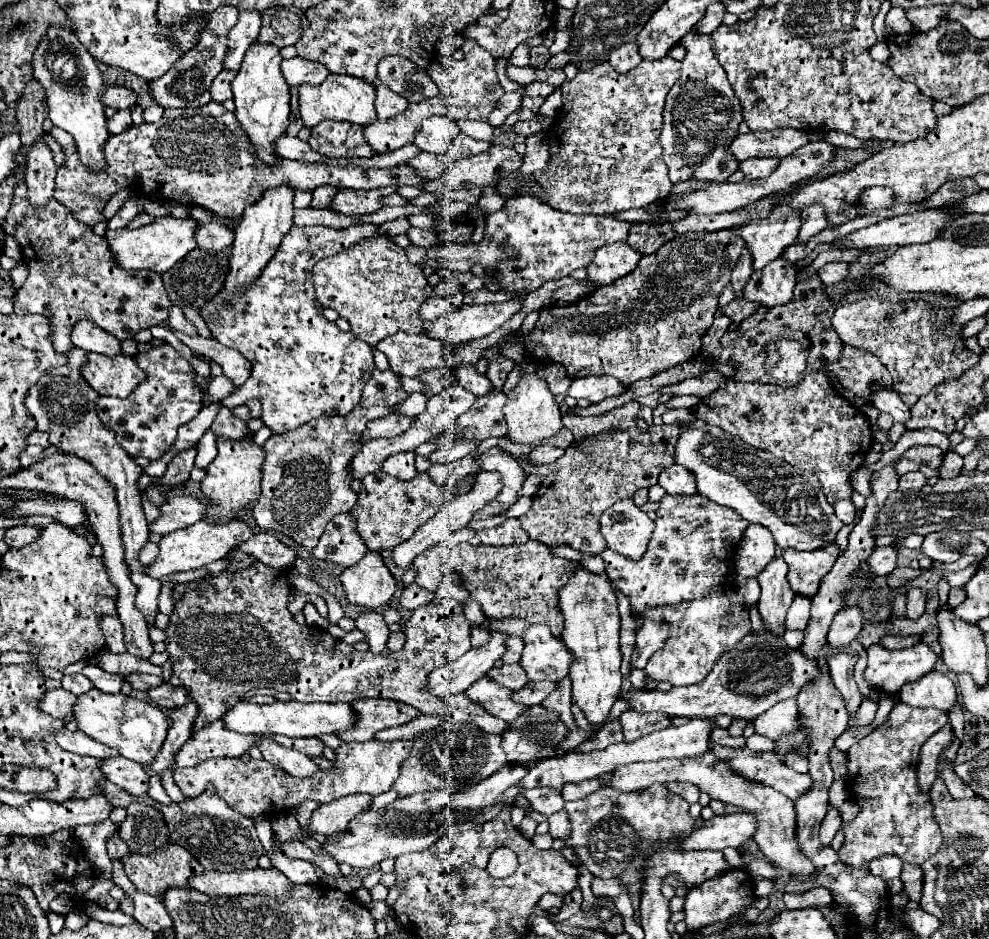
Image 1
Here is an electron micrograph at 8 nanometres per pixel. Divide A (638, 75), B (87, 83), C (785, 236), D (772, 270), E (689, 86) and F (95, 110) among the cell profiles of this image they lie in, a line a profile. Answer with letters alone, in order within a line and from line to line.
A
B F
C
D
E

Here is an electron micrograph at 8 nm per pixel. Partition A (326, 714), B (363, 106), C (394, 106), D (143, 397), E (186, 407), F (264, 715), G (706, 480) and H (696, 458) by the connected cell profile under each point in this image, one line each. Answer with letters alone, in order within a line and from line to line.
A F
B
C
D E
G H

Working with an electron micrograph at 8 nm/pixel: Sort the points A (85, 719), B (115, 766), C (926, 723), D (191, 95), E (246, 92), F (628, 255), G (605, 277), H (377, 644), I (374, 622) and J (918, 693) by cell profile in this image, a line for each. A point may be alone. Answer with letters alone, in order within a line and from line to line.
A
B
C
D
E
F G
H I
J

